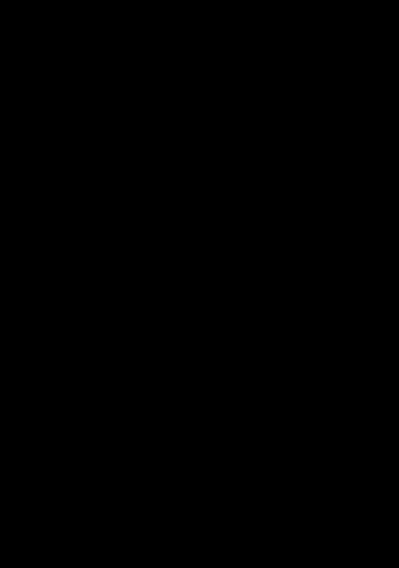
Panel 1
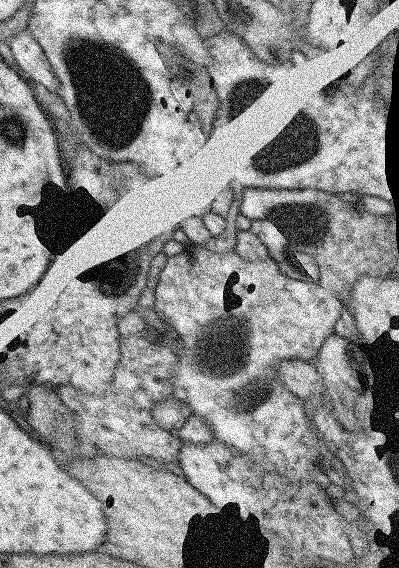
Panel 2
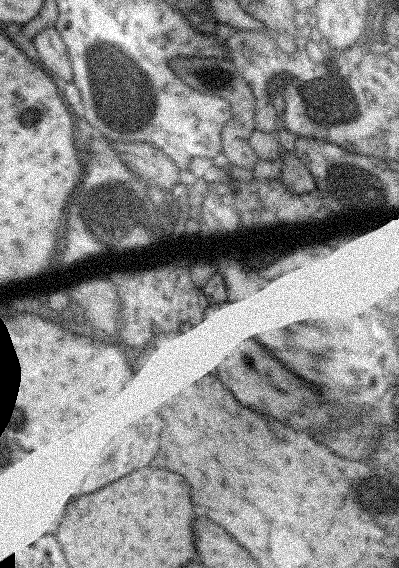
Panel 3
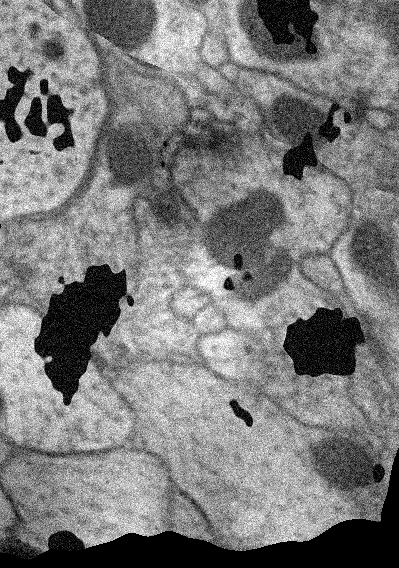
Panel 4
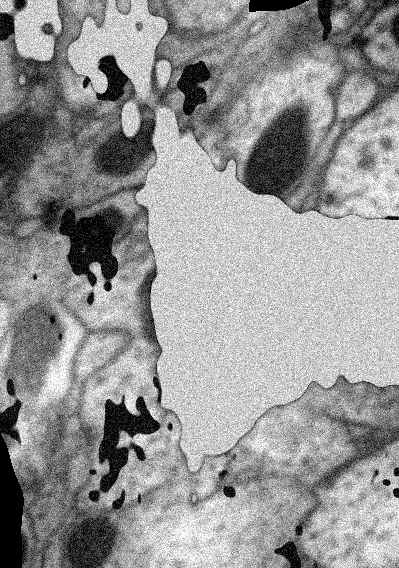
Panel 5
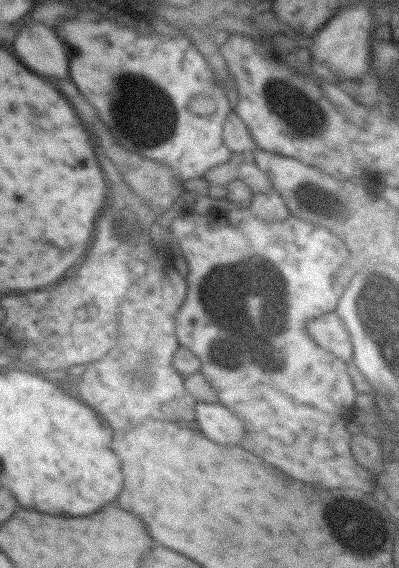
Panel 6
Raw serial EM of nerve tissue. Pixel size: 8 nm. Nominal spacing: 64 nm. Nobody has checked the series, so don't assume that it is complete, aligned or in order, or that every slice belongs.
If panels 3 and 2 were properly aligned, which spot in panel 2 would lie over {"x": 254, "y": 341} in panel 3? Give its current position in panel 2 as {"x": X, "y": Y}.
{"x": 230, "y": 453}

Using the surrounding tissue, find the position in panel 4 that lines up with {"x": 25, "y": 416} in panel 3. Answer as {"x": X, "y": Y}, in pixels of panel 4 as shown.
{"x": 2, "y": 403}

